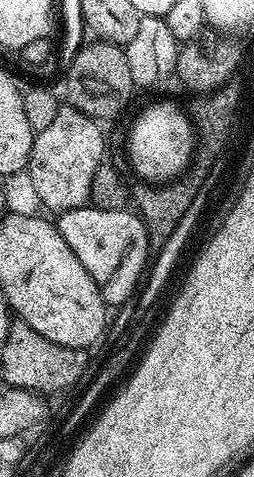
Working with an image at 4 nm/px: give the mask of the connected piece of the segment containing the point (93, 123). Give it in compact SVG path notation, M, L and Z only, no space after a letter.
M64 104L49 126L35 131L27 172L45 211L63 212L89 205L94 172L98 172L105 161L104 134L99 124L95 117L88 117Z

